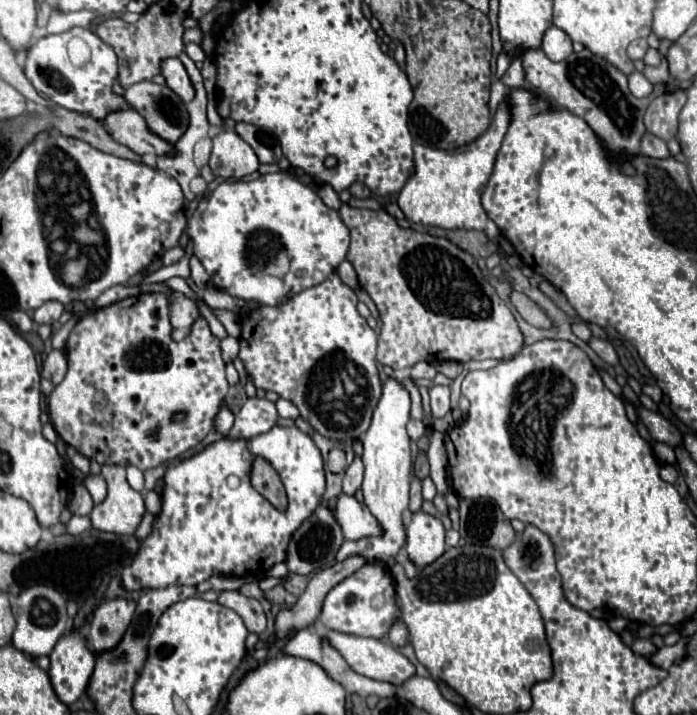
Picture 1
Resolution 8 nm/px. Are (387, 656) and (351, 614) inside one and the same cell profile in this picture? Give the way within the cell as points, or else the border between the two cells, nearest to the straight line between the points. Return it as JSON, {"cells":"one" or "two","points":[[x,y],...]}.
{"cells":"two","points":[[326,630],[339,631],[340,633],[357,635],[358,637],[369,637],[381,640],[386,639]]}

